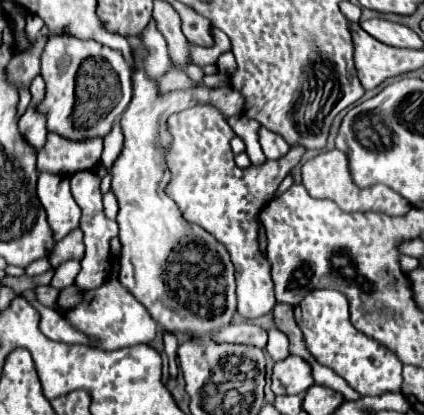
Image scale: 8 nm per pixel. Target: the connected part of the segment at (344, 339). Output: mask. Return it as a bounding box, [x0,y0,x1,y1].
[296,289,402,396]

